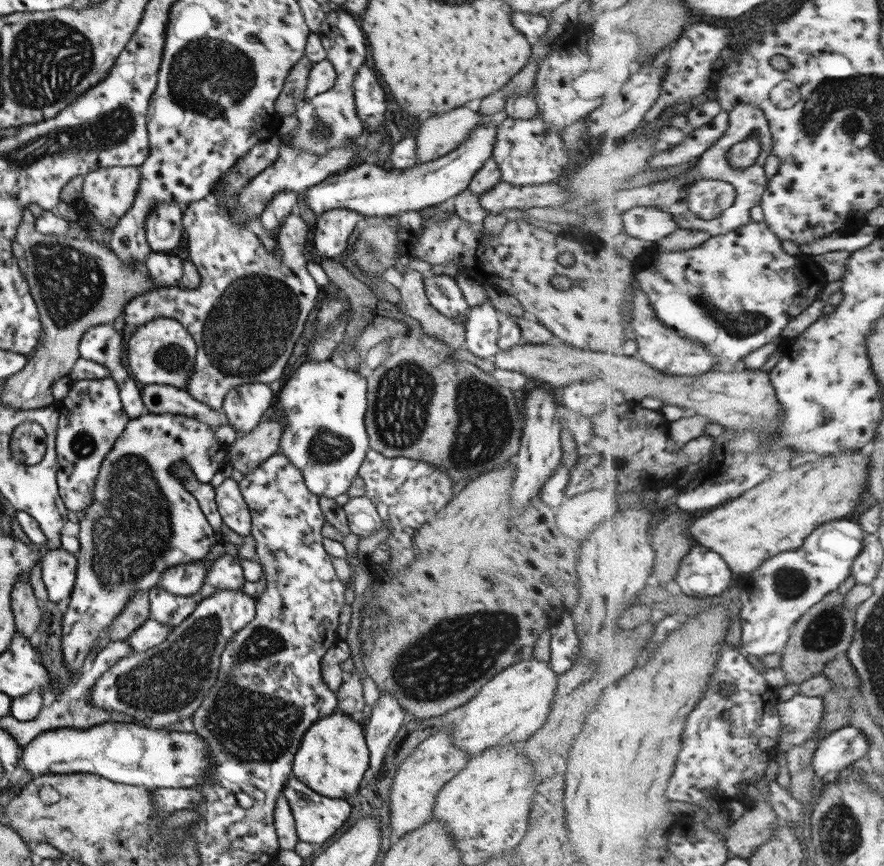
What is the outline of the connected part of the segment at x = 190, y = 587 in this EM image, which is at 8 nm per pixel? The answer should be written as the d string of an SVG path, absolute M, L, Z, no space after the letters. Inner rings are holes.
M199 559L168 568L160 574L157 585L177 596L195 594L207 576L206 564L205 559Z

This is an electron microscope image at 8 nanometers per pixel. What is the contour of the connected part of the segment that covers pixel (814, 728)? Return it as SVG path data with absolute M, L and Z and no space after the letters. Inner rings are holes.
M796 693L780 704L781 720L785 732L781 734L781 751L816 740L822 730L823 697L805 696Z

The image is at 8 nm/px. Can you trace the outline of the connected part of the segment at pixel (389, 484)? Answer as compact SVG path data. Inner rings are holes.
M371 449L366 452L358 475L364 482L364 498L373 503L382 525L389 526L384 543L389 547L390 570L402 572L416 557L412 543L416 530L453 498L451 488L454 484L442 468L428 462L405 457L389 458Z

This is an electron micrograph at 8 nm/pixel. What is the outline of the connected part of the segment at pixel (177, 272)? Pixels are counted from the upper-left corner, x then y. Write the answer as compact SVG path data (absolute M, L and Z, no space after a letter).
M149 251L144 265L154 286L171 287L182 275L182 259L169 252Z

